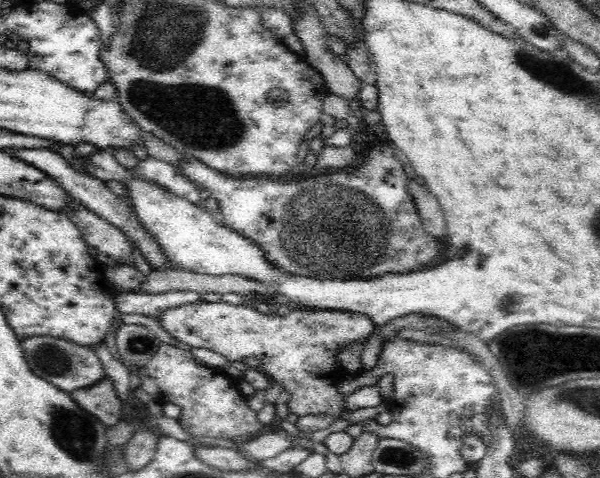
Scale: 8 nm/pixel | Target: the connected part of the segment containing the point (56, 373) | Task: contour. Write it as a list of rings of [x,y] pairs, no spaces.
[[[48,335],[22,339],[21,346],[30,369],[38,377],[46,379],[66,393],[90,387],[106,377],[102,362],[91,346],[78,345],[72,341]]]

